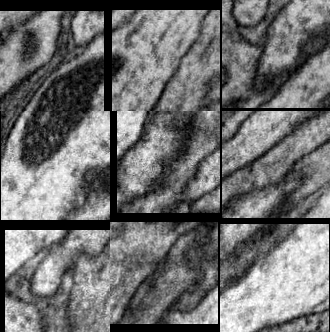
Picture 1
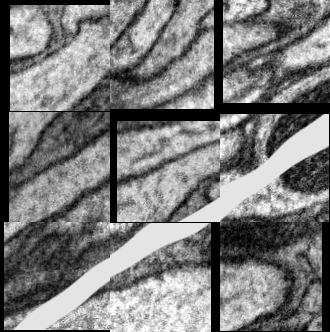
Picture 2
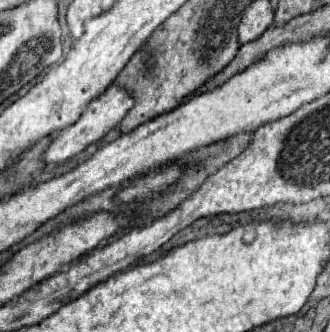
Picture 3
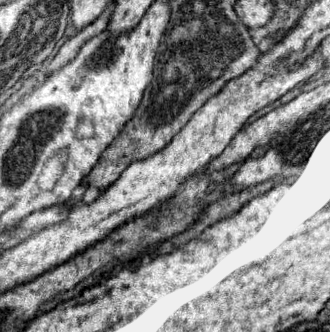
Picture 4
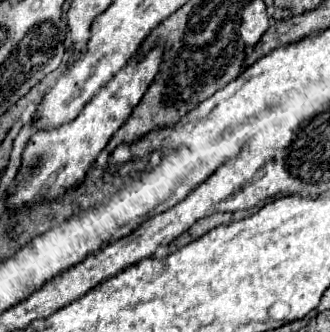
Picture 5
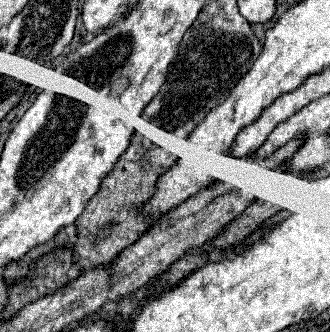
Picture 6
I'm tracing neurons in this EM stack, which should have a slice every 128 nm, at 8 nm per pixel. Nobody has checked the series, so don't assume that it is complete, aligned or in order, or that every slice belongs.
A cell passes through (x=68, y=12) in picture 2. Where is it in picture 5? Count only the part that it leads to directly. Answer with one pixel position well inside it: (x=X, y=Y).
(x=87, y=7)

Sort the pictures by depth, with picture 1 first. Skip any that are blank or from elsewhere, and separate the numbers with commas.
1, 6, 4, 5, 3, 2

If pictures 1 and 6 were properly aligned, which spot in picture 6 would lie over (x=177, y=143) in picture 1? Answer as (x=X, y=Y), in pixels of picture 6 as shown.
(x=167, y=158)

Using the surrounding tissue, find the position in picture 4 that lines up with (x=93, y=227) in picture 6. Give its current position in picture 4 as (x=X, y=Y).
(x=89, y=211)

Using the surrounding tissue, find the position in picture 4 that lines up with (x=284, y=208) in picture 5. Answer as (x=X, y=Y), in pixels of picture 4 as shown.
(x=269, y=199)

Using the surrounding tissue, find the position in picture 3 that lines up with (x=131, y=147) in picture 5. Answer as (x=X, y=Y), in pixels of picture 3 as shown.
(x=135, y=144)

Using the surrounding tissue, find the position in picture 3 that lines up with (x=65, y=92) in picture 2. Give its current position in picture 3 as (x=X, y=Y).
(x=66, y=101)

